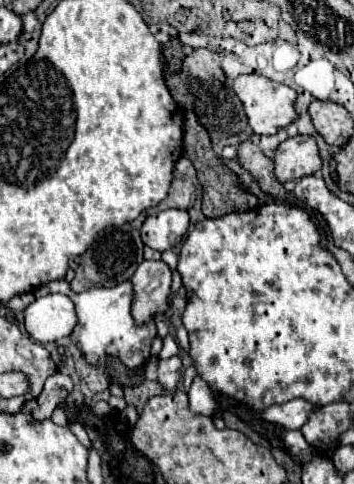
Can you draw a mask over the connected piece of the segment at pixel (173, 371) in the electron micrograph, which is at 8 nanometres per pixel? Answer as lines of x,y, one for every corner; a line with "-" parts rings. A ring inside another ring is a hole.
170,357
166,361
158,361
158,383
164,391
174,391
182,379
182,361
180,357

